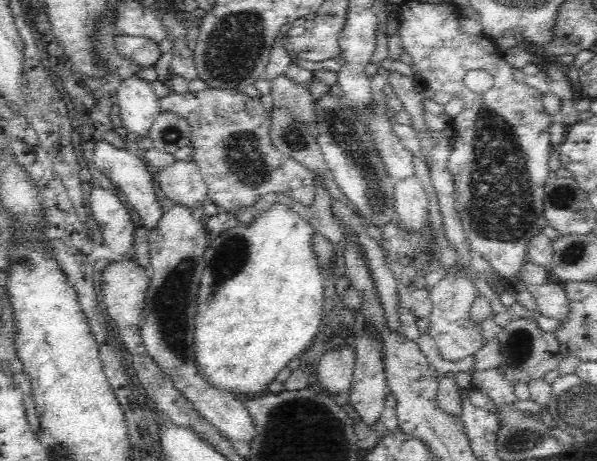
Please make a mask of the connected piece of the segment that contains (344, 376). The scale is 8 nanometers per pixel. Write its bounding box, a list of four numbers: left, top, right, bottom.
[317,347,355,395]

